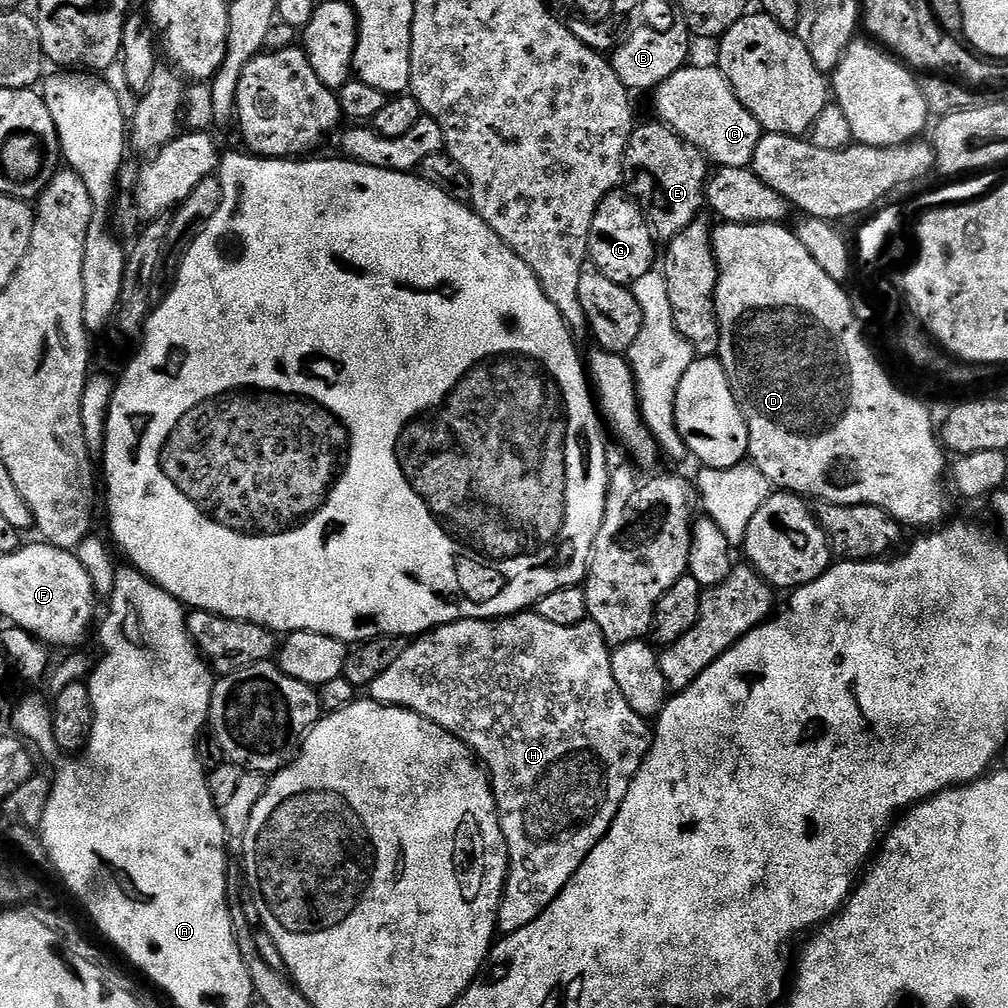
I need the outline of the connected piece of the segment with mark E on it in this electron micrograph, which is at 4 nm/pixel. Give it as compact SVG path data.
M659 122L633 127L624 155L624 176L632 183L631 195L646 210L657 241L673 240L705 211L709 175L708 157L671 128Z

